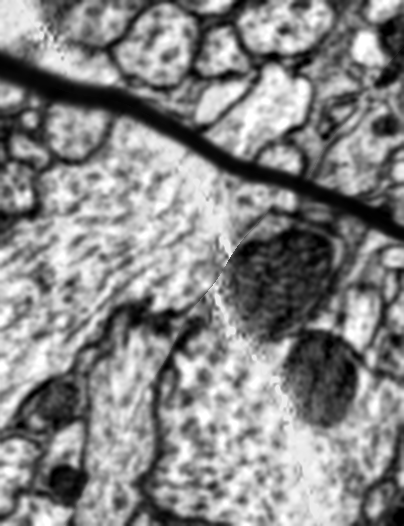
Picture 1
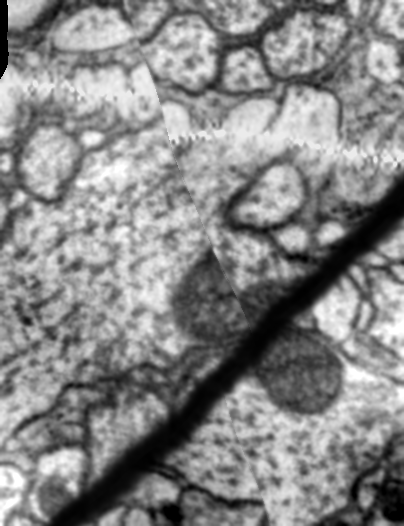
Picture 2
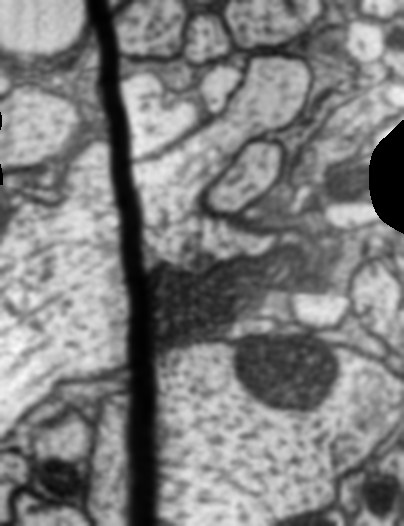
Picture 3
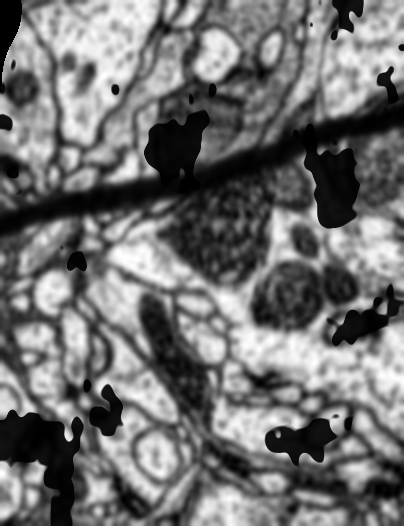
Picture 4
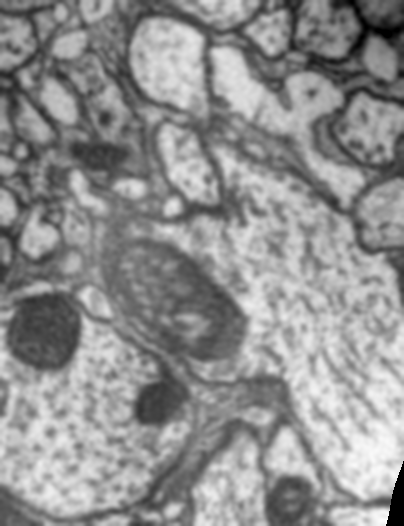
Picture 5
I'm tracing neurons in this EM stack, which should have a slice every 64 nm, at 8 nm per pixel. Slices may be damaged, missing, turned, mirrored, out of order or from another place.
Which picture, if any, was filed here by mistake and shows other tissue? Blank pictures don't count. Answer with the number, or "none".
4

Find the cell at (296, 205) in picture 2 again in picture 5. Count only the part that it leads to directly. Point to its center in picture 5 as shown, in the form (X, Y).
(189, 171)

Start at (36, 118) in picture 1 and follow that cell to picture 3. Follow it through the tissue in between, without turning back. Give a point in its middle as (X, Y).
(47, 180)

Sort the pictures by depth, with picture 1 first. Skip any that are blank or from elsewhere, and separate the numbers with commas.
1, 2, 3, 5

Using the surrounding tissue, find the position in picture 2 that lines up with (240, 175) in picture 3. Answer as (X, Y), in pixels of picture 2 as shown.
(251, 197)

